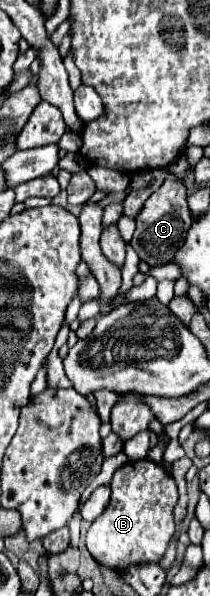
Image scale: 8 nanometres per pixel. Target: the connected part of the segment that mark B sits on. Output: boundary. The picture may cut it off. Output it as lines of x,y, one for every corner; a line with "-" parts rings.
142,459
116,469
110,487
110,505
92,523
86,535
86,547
90,555
98,565
104,565
116,573
126,573
132,565
158,563
174,535
172,509
178,501
176,481
168,477
158,463

